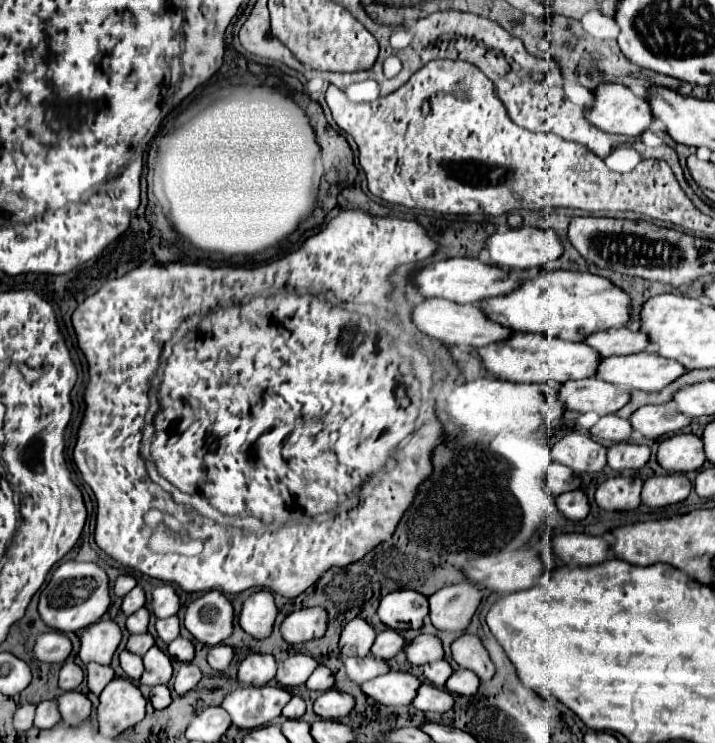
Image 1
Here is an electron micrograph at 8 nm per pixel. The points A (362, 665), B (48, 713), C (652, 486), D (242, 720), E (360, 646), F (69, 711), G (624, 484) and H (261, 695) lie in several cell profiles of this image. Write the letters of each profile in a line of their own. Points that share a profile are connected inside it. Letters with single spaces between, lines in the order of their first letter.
A
B
C
D H
E
F
G

